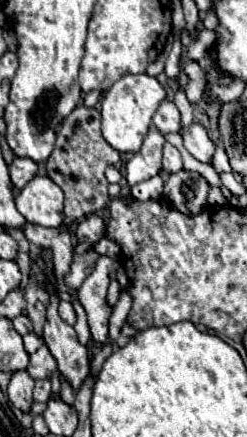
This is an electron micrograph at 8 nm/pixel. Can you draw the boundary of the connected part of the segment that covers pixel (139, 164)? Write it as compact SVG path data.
M149 129L143 147L127 161L127 181L129 185L135 185L139 181L145 181L161 171L161 147L165 143L165 137L159 133L159 129Z

